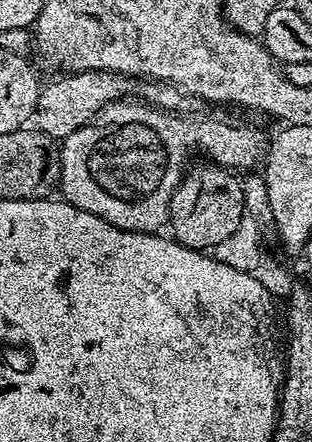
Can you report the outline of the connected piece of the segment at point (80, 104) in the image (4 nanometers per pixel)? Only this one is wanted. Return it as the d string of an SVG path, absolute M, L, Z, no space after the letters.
M79 72L73 74L66 74L60 76L61 79L47 84L40 90L38 97L38 107L36 109L35 123L36 126L42 130L43 133L49 135L56 141L62 141L71 135L74 131L81 127L90 124L95 120L100 112L102 112L105 105L111 104L114 101L120 100L123 93L121 93L121 83L123 83L122 76L117 73L109 72Z

